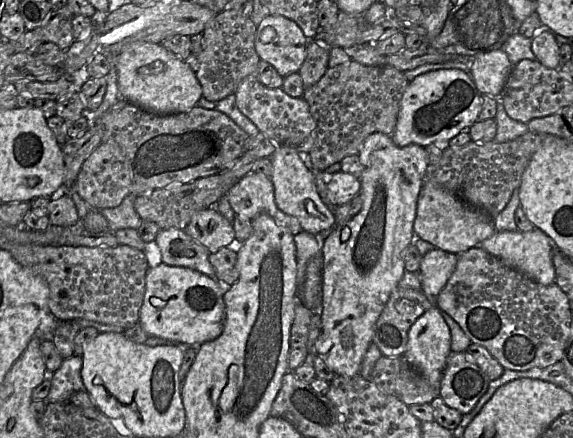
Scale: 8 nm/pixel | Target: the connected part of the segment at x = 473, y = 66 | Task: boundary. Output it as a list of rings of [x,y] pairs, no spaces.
[[[494,50],[471,57],[469,75],[482,95],[495,97],[502,94],[512,68],[507,54]]]

